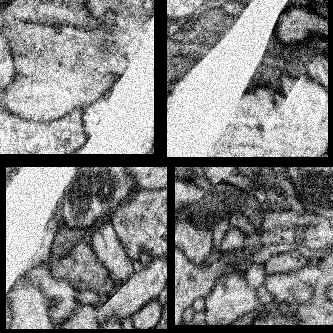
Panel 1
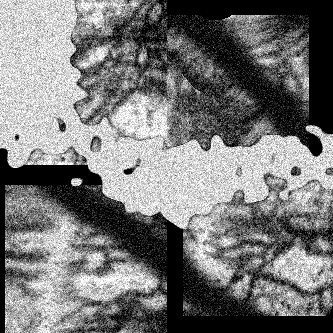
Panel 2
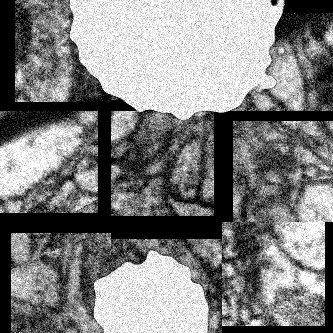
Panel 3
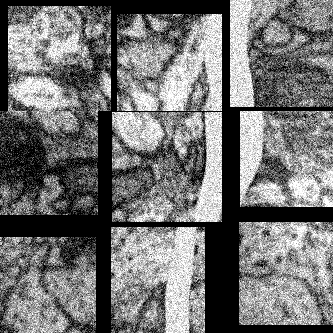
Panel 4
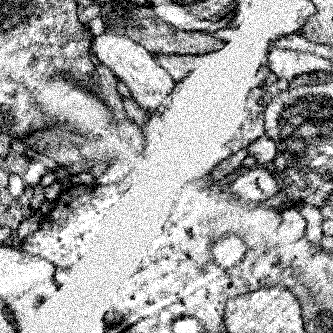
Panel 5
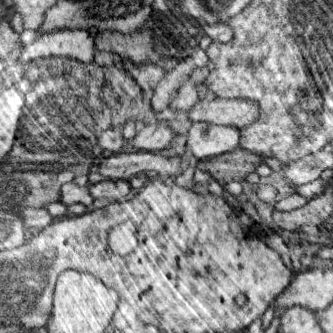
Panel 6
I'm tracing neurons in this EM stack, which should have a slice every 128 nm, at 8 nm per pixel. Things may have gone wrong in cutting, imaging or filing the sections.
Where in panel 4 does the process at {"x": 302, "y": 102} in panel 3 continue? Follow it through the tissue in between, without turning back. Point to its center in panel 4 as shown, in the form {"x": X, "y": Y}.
{"x": 30, "y": 313}

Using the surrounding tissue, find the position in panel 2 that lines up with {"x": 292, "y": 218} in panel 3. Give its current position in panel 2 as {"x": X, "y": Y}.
{"x": 153, "y": 105}

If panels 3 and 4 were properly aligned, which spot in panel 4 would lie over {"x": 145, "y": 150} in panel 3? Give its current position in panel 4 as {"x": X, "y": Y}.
{"x": 167, "y": 189}

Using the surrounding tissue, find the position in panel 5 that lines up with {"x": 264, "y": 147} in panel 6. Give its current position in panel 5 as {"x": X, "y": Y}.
{"x": 9, "y": 106}

